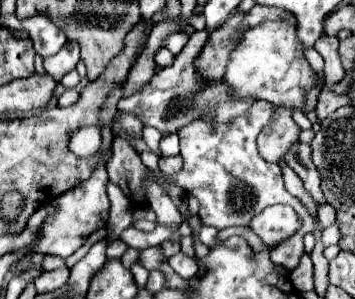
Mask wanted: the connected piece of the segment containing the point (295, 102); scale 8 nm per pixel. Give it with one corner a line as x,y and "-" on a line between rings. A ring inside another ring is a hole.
267,19
243,35
231,53
223,79
239,97
257,97
291,111
305,109
305,95
317,85
317,75
305,57
307,47
297,37
297,25
279,19

